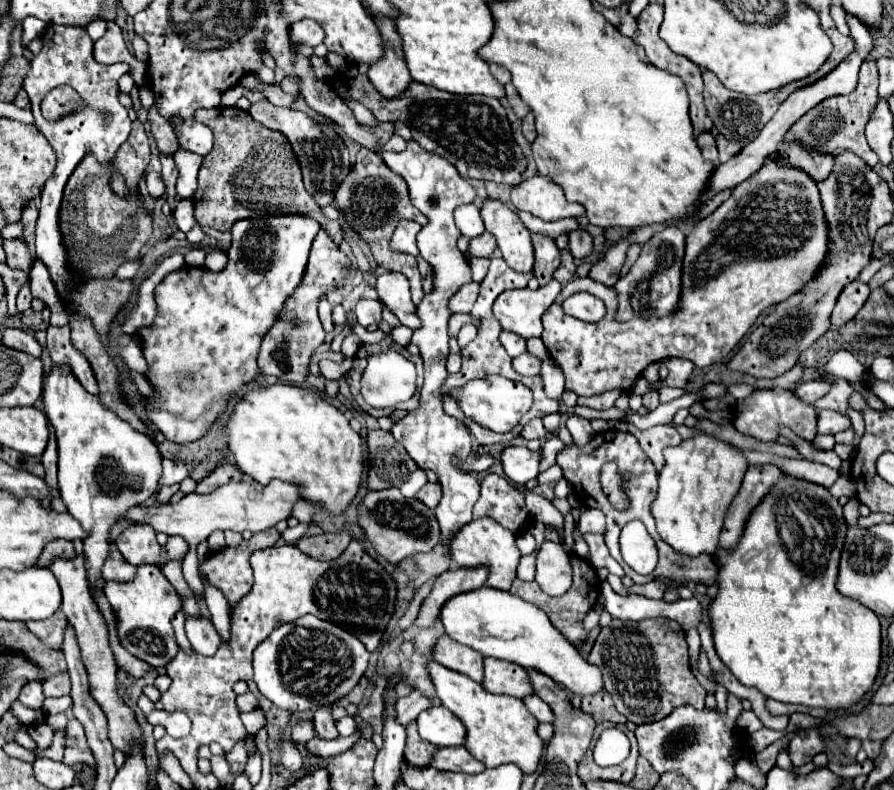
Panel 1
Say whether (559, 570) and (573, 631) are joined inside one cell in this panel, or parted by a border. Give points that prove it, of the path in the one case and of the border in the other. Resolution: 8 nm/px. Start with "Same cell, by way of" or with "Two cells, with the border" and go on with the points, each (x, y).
Two cells, with the border (534, 581), (537, 581), (541, 590), (549, 596), (559, 597), (565, 594), (572, 584), (570, 554)

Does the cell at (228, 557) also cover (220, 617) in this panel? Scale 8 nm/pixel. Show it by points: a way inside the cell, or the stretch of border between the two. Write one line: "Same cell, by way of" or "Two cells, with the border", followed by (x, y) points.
Two cells, with the border (206, 581), (211, 583), (216, 589), (221, 590), (230, 607)

